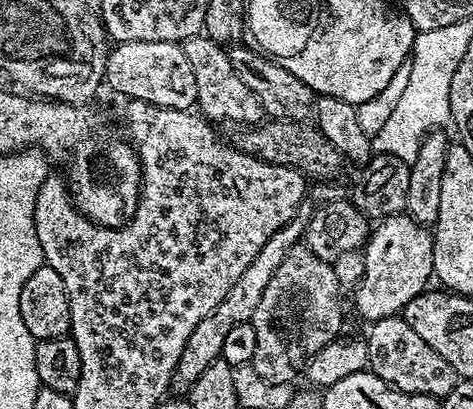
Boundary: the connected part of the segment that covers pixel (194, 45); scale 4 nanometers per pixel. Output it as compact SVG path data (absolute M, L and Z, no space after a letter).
M199 36L187 38L181 48L184 56L188 56L192 77L196 79L196 106L203 118L214 124L235 122L238 128L257 126L263 121L262 105L256 100L256 92L251 92L240 76L236 76L236 68L232 68L232 60L223 43Z

